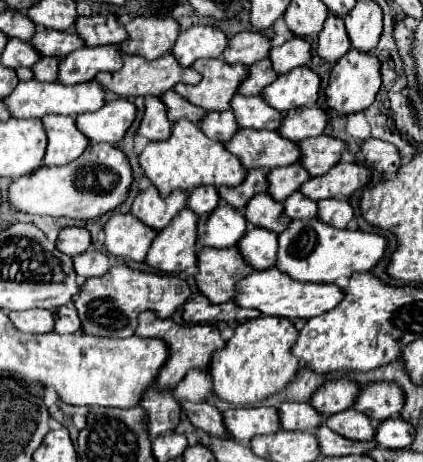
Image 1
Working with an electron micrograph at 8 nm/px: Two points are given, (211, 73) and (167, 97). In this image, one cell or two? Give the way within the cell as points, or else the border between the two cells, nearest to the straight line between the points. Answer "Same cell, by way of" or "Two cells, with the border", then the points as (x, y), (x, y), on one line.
Two cells, with the border (173, 89), (173, 91), (176, 91), (177, 95), (181, 96), (181, 99), (188, 101), (190, 104), (194, 104), (194, 106), (203, 108), (207, 113)

